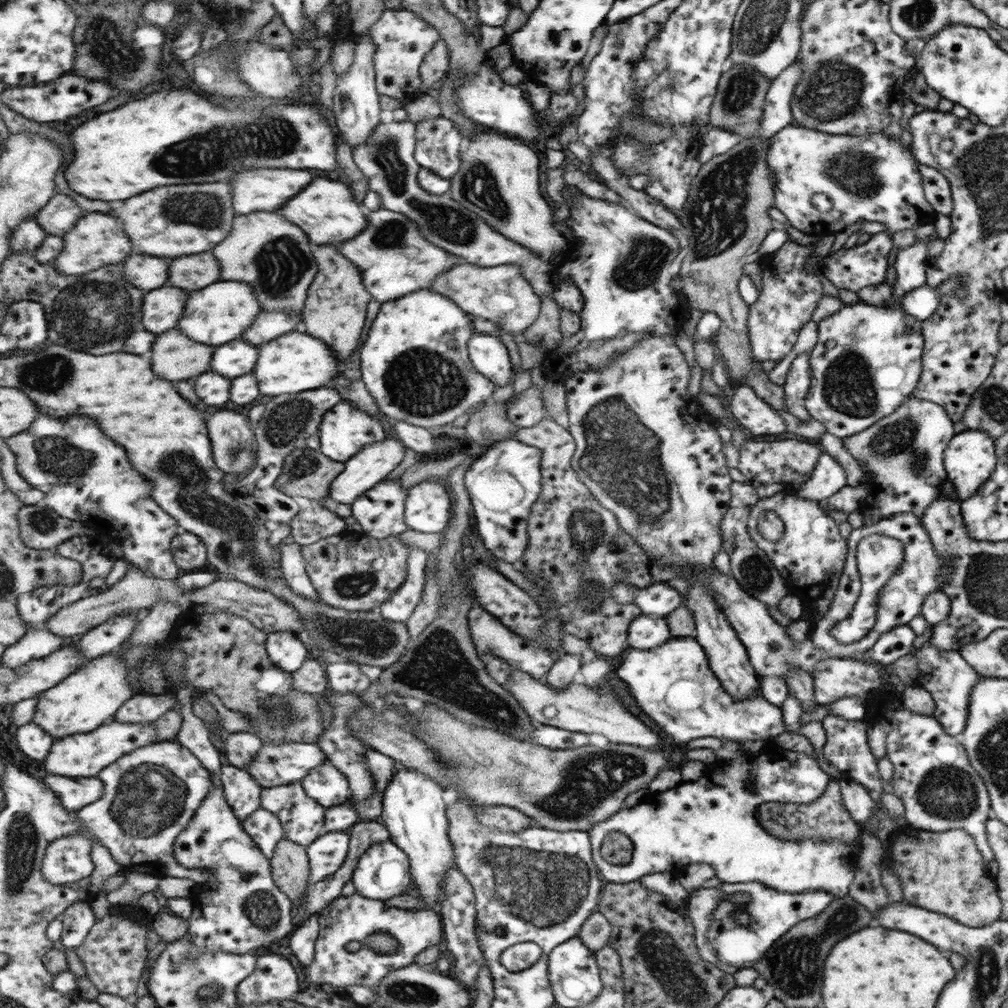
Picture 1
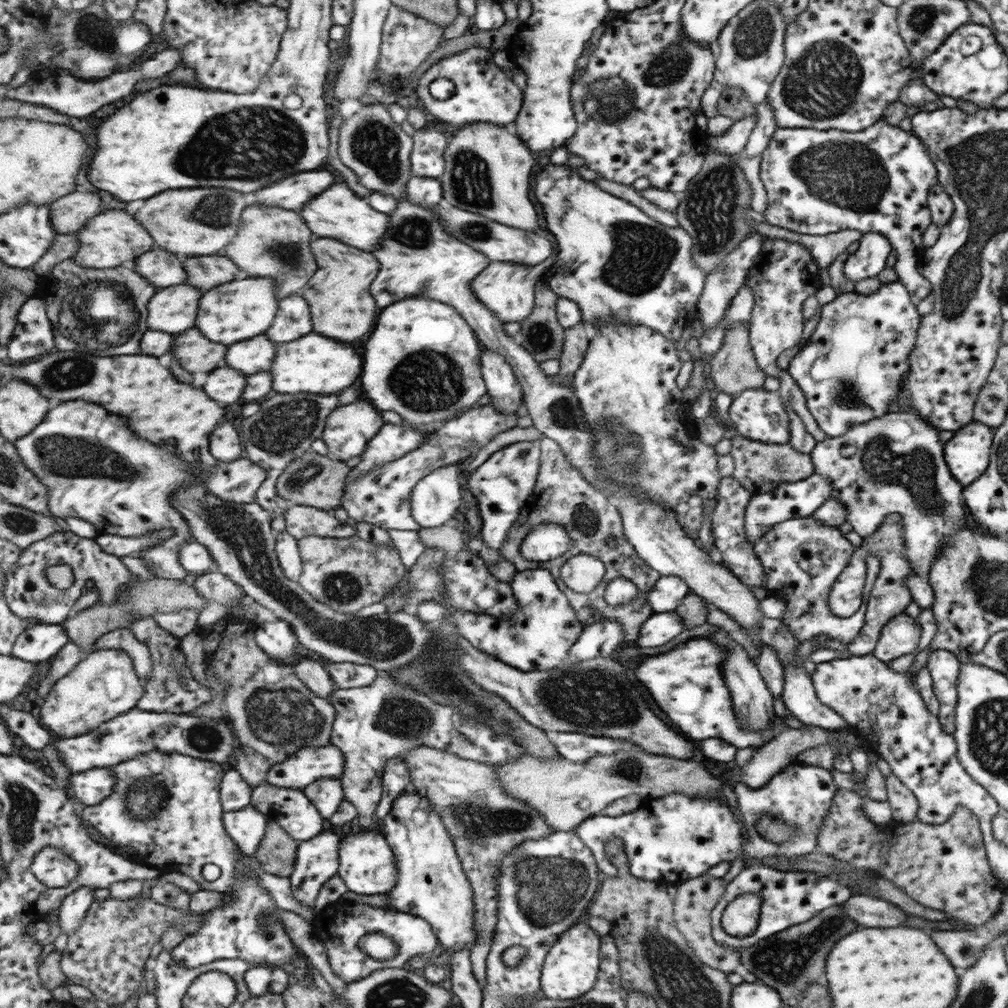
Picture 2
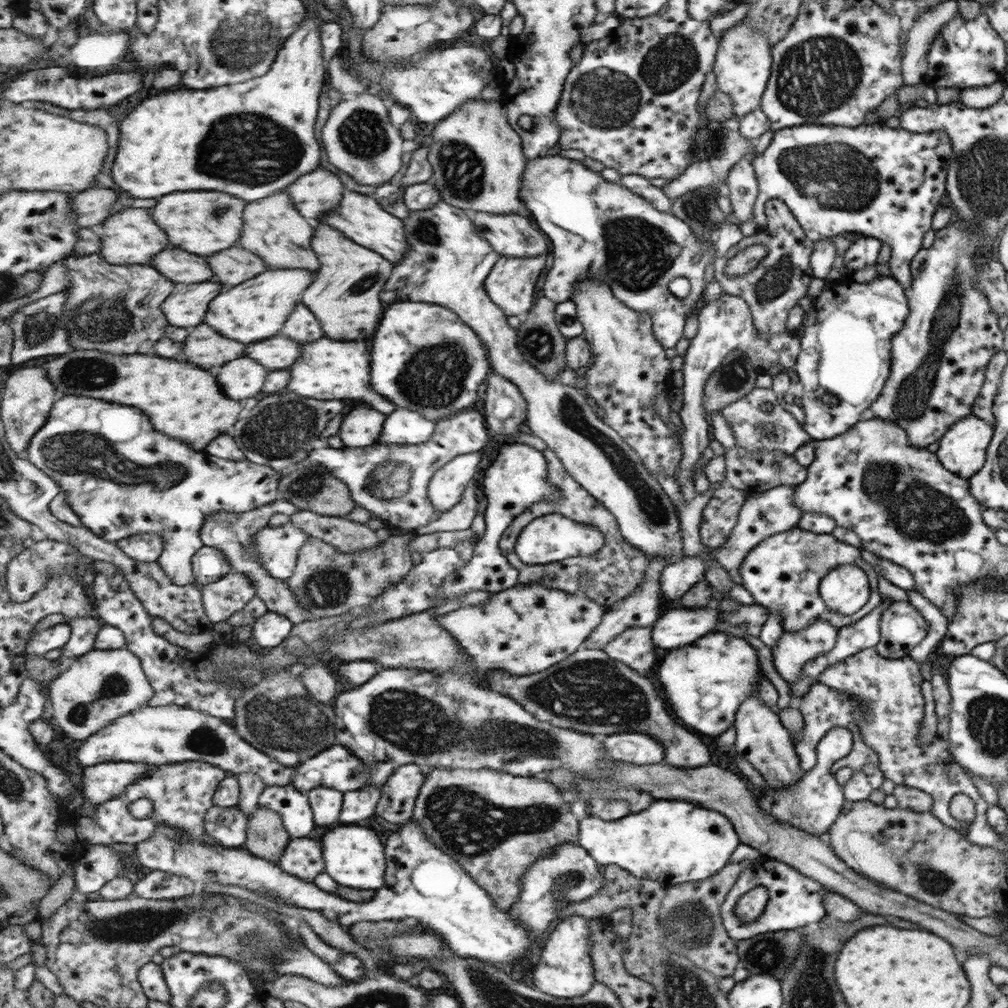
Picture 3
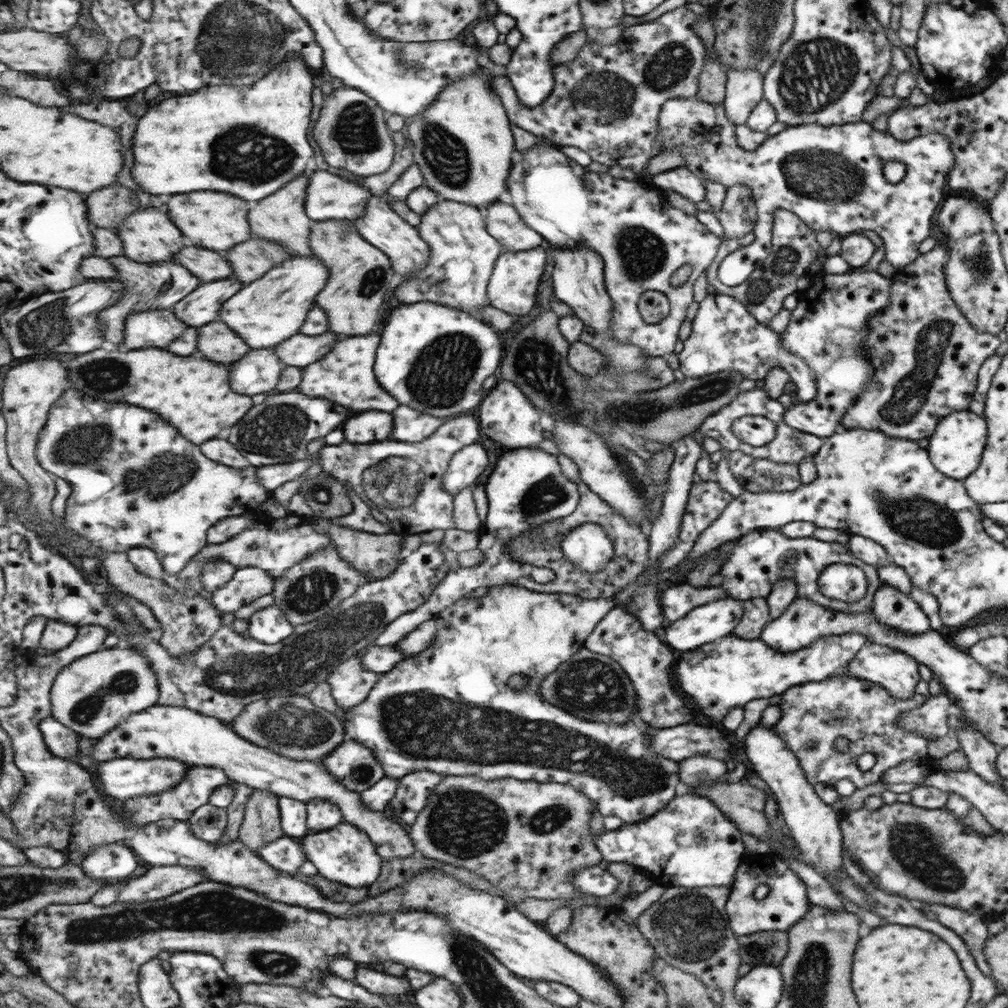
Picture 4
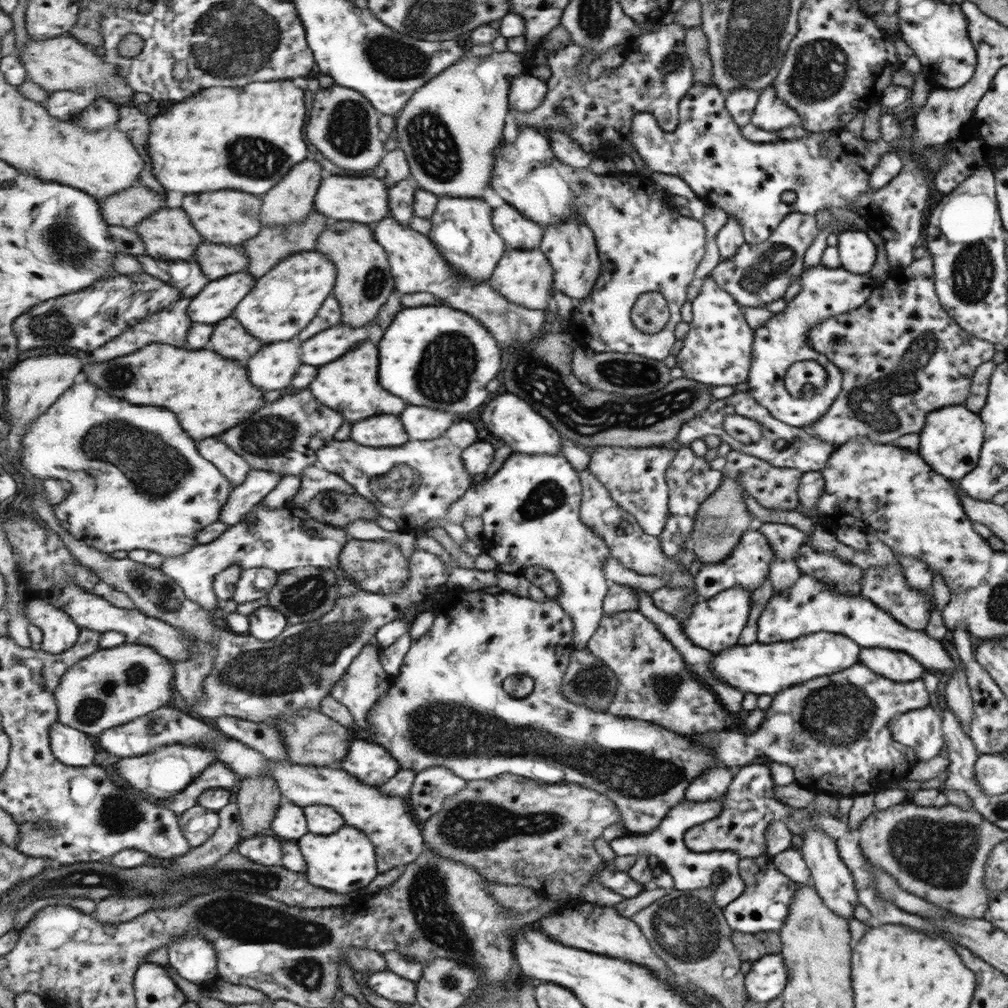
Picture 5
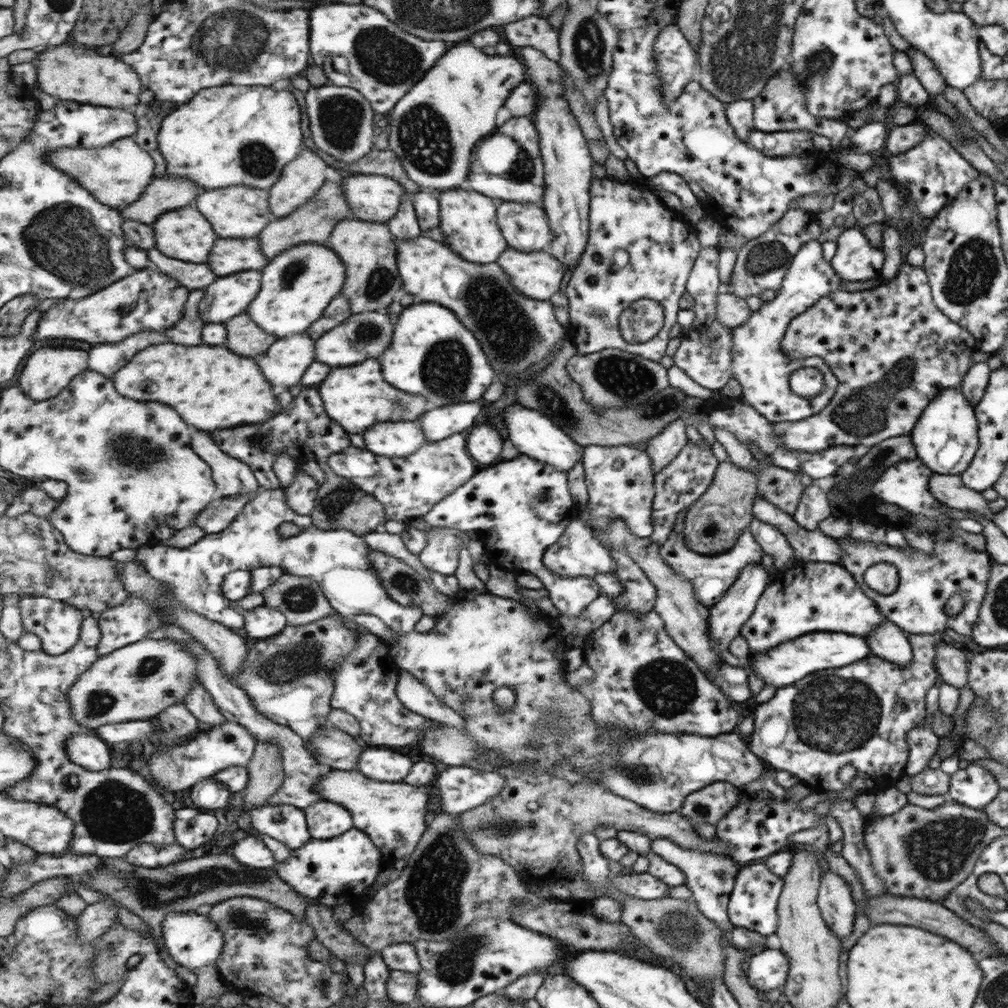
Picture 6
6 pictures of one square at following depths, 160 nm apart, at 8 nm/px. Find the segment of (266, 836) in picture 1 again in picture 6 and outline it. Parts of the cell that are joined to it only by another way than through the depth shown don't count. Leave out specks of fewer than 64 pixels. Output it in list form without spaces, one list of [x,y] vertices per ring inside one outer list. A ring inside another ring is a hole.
[[[195,806],[176,810],[174,833],[177,842],[189,850],[195,850],[205,842],[209,842],[217,832],[217,828],[219,828],[219,820],[209,812],[199,811]]]

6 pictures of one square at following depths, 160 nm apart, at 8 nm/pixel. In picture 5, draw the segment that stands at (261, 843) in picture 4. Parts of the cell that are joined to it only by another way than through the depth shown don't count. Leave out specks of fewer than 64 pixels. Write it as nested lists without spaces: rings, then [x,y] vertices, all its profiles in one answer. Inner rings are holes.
[[[259,773],[258,776],[242,780],[240,791],[237,794],[237,802],[242,816],[242,825],[240,826],[240,836],[242,840],[261,835],[267,828],[273,828],[275,815],[283,802],[279,784],[267,773]]]

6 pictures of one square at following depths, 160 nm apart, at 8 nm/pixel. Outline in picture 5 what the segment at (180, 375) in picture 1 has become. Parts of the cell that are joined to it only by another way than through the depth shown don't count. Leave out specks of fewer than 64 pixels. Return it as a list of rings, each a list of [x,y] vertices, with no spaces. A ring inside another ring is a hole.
[[[227,318],[217,324],[209,350],[215,350],[231,360],[249,360],[263,348],[264,342],[247,332],[237,318]]]

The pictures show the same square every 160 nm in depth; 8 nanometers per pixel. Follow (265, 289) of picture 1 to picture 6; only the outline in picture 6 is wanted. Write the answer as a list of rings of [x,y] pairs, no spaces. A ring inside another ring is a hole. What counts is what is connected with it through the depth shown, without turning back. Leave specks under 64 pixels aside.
[[[304,148],[295,164],[287,164],[283,180],[269,189],[272,213],[279,219],[289,216],[313,199],[326,184],[327,166],[325,155]]]

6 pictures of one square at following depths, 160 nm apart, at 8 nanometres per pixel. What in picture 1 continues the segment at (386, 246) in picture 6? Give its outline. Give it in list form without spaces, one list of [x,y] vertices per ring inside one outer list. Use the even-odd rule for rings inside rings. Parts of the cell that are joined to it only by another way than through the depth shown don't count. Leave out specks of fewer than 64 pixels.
[[[321,245],[321,248],[315,249],[314,254],[320,270],[310,287],[310,298],[307,300],[306,310],[303,311],[303,331],[327,343],[341,364],[344,364],[361,342],[361,332],[367,320],[367,306],[373,296],[363,284],[363,272],[337,248],[333,248],[333,245]]]

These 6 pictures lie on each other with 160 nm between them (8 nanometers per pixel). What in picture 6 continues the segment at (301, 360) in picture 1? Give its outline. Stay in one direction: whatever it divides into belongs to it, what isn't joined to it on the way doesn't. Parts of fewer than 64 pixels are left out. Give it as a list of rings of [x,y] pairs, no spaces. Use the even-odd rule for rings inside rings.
[[[369,358],[365,364],[357,366],[333,367],[327,380],[321,383],[319,391],[329,416],[351,434],[363,434],[379,422],[417,420],[423,412],[427,412],[427,406],[431,406],[423,396],[405,394],[399,388],[393,388],[383,378],[382,364],[377,358]]]

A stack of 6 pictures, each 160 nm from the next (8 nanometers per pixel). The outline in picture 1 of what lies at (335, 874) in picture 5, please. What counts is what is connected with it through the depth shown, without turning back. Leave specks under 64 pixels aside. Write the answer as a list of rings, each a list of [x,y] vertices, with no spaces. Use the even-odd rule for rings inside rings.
[[[391,840],[372,844],[366,854],[359,860],[357,870],[353,871],[352,881],[357,893],[365,898],[387,902],[399,895],[413,894],[414,877],[411,858],[405,850]]]

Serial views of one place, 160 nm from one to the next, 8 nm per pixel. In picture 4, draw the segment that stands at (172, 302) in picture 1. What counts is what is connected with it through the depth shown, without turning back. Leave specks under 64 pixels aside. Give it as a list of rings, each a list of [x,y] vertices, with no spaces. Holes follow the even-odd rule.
[[[231,276],[227,280],[199,286],[191,296],[187,296],[187,300],[181,300],[173,308],[179,320],[199,328],[209,324],[211,320],[217,320],[223,304],[241,290],[243,290],[243,282]]]

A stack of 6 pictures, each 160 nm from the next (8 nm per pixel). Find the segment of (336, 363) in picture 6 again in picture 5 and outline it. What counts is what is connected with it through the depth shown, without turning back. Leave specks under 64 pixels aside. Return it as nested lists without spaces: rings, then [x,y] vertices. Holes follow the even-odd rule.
[[[375,322],[375,324],[367,324],[367,328],[353,328],[340,323],[302,342],[300,351],[303,352],[303,364],[307,362],[321,367],[339,360],[343,354],[351,352],[361,342],[369,340],[371,326],[379,326],[379,324]]]

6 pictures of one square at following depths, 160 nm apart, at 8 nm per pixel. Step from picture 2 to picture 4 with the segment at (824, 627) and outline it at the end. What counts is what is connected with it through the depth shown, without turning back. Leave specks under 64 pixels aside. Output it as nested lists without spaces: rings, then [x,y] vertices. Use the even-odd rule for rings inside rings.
[[[777,529],[753,530],[740,536],[734,542],[730,555],[720,566],[718,573],[721,576],[721,583],[718,587],[738,602],[745,603],[751,598],[765,598],[769,591],[773,590],[776,580],[790,578],[795,581],[796,597],[803,597],[816,602],[819,606],[845,613],[871,612],[872,596],[882,584],[876,568],[859,560],[847,546],[838,542],[821,542],[821,540],[815,540],[812,536],[787,538]],[[830,564],[851,565],[864,572],[866,578],[865,594],[854,602],[855,604],[861,604],[861,606],[857,606],[861,610],[853,610],[853,603],[834,601],[819,592],[818,576]]]

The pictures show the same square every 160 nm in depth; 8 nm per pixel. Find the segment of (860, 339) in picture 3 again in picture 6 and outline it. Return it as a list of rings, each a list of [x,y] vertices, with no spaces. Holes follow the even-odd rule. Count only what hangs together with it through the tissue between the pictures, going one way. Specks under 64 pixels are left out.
[[[816,241],[806,242],[799,248],[793,262],[787,268],[782,287],[775,291],[775,298],[770,302],[763,302],[759,310],[751,310],[749,318],[731,329],[731,378],[741,385],[741,399],[766,417],[771,423],[797,422],[817,415],[827,406],[838,387],[838,380],[832,370],[823,362],[822,357],[796,358],[793,360],[780,352],[781,340],[785,336],[786,328],[798,315],[814,307],[821,299],[835,290],[839,290],[844,282],[835,274],[833,266],[822,257],[820,247]],[[797,368],[817,368],[823,375],[823,390],[810,399],[801,398],[788,390],[789,374]]]

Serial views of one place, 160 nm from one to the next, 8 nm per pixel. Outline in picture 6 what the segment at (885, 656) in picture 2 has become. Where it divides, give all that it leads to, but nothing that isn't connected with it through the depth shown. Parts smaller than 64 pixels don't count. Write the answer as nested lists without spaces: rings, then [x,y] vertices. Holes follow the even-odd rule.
[[[849,534],[834,539],[840,548],[840,564],[848,569],[865,593],[879,608],[885,620],[889,620],[902,629],[905,634],[936,634],[945,628],[951,628],[958,635],[970,636],[974,627],[977,611],[985,598],[986,583],[989,582],[992,562],[985,551],[971,552],[959,541],[939,539],[933,541],[933,556],[918,549],[900,549],[883,543],[864,543],[851,538]],[[877,562],[888,562],[895,566],[898,585],[891,594],[879,594],[863,583],[863,571]],[[955,593],[963,593],[965,604],[956,619],[947,616],[944,611],[946,600]]]

